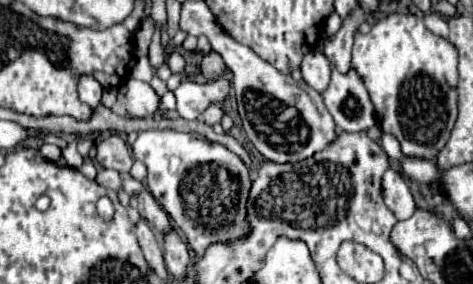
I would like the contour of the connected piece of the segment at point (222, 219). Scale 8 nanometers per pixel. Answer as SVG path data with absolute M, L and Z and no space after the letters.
M147 130L135 140L133 158L147 166L147 188L173 220L197 258L215 242L233 242L249 234L247 200L251 188L249 168L219 142L209 142L195 132Z

